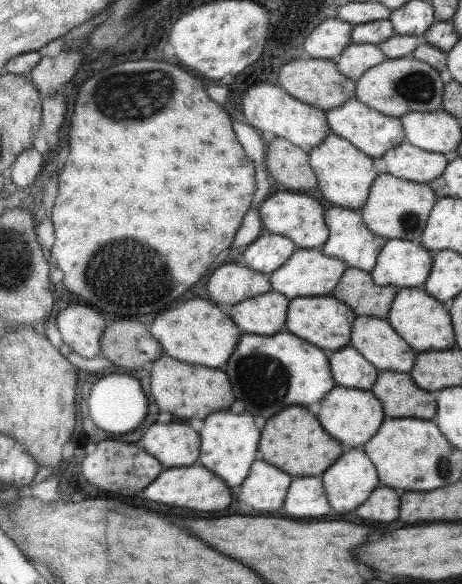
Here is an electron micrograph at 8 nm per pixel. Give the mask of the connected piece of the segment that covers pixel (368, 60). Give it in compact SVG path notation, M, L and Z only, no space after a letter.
M352 43L335 59L338 72L356 82L363 72L373 68L385 59L381 49L374 44L356 45Z

